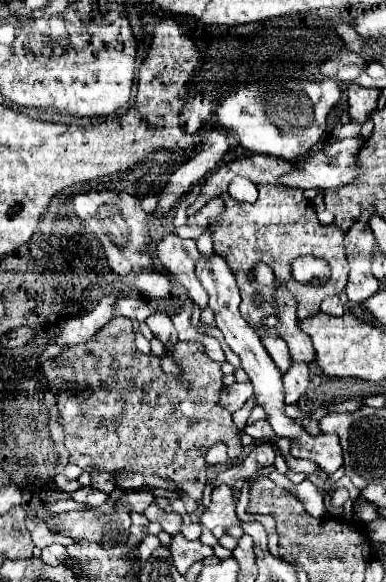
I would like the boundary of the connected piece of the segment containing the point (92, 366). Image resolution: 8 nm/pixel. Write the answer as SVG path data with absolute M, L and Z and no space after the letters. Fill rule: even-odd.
M117 316L99 332L97 338L91 338L89 342L83 342L83 344L67 346L59 356L43 362L41 370L43 370L43 374L47 378L47 382L49 382L53 392L57 390L57 406L59 406L59 418L61 418L61 426L63 426L63 434L65 434L65 448L69 450L69 462L81 466L85 472L147 472L147 470L151 470L153 464L163 464L167 460L165 444L217 444L217 442L223 442L227 446L229 460L237 460L241 456L241 452L243 452L243 444L241 444L241 438L237 436L237 428L235 428L235 424L231 420L231 414L219 406L219 392L221 392L221 378L223 378L221 364L213 362L205 354L205 350L201 350L201 348L203 346L199 342L177 342L177 346L173 348L173 356L183 366L183 378L175 378L175 376L165 374L161 370L161 366L159 366L161 360L159 358L155 358L153 354L143 354L143 352L137 350L131 320L123 318L123 316ZM183 384L191 384L193 392L187 392L187 388ZM73 386L87 386L87 390L77 394L77 392L73 392Z

